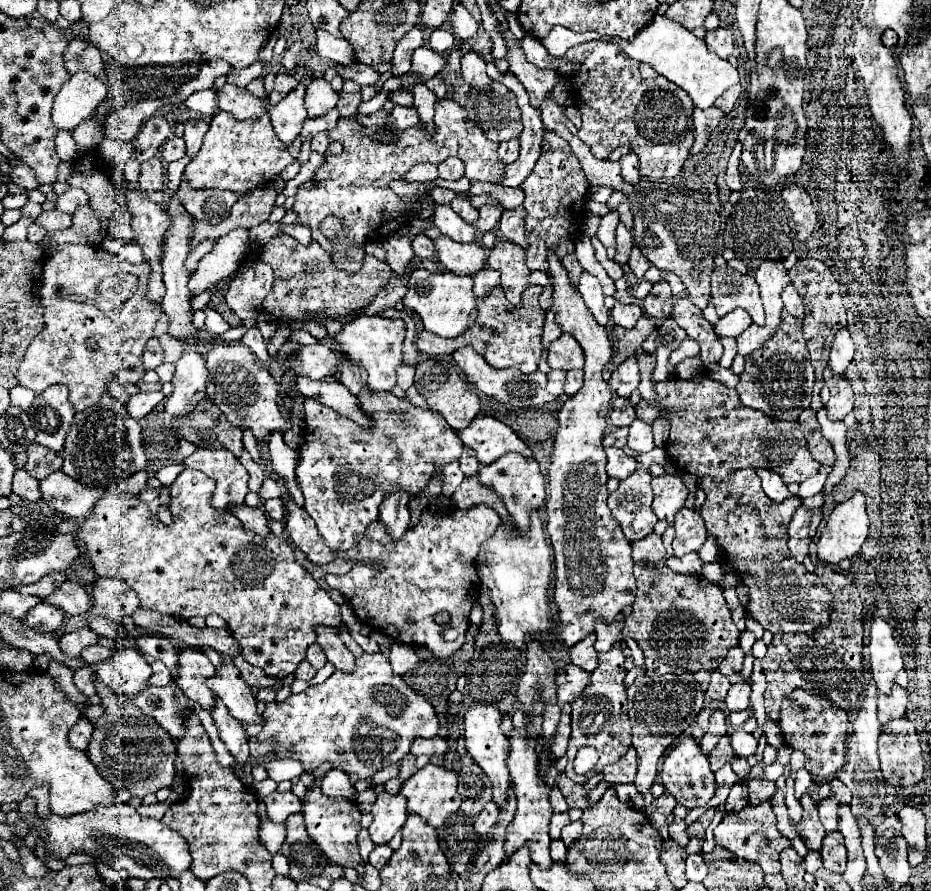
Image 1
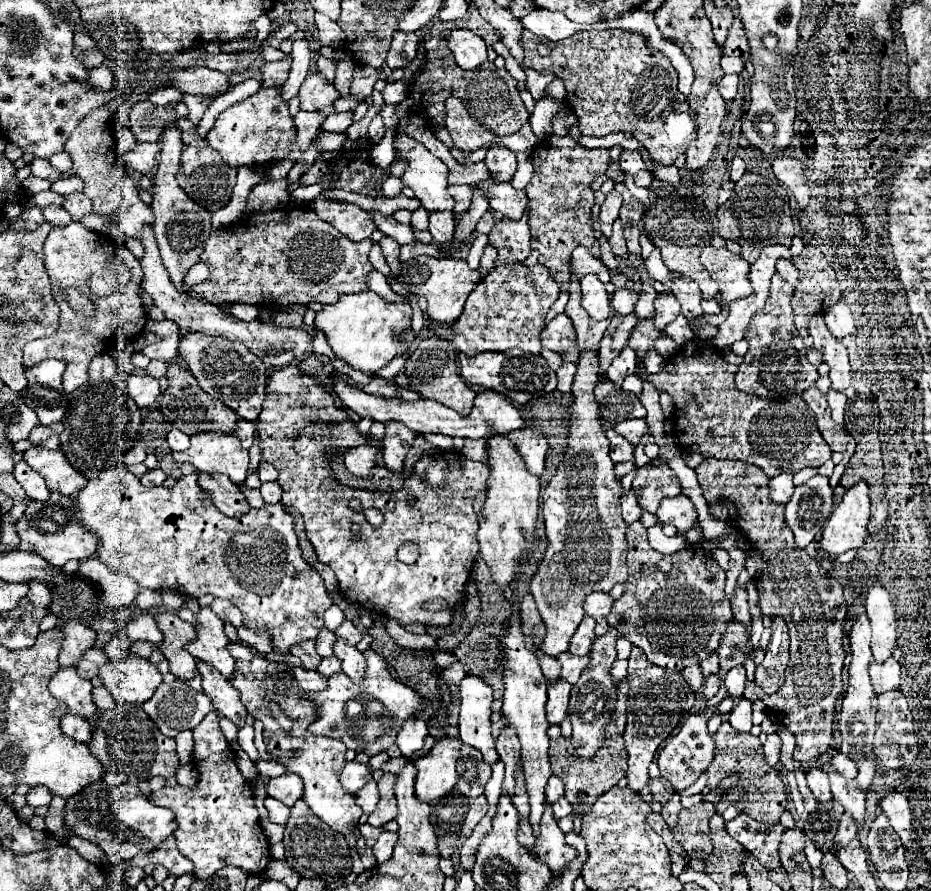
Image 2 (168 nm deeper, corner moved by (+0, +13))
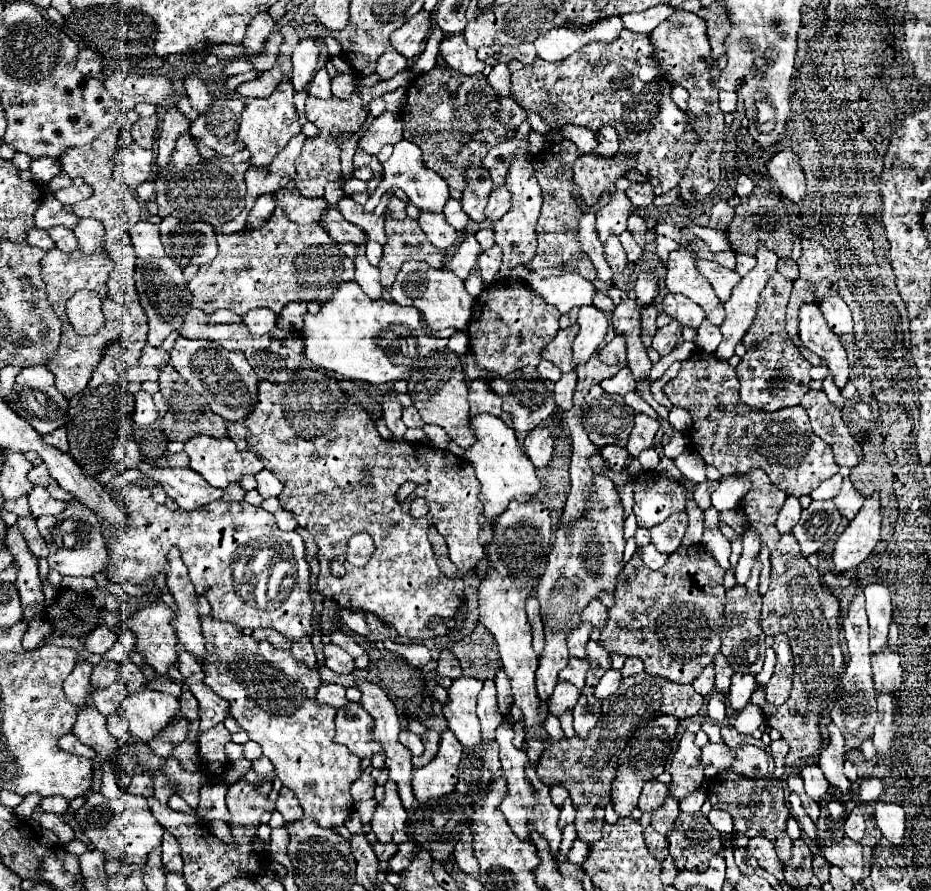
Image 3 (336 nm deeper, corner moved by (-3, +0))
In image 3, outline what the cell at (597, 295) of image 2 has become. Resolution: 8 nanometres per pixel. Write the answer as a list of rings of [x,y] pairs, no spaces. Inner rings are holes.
[[[583,306],[579,310],[577,324],[579,324],[579,332],[573,342],[573,362],[575,364],[587,360],[601,346],[603,338],[607,336],[609,318],[605,316],[603,310],[595,306]]]

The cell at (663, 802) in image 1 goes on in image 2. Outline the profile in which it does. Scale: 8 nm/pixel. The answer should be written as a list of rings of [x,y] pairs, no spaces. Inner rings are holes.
[[[654,777],[654,779],[650,779],[650,781],[648,781],[648,789],[650,789],[654,801],[658,801],[658,803],[662,803],[662,805],[664,805],[664,803],[668,801],[668,797],[672,795],[672,787],[668,785],[668,781],[666,781],[664,777]]]

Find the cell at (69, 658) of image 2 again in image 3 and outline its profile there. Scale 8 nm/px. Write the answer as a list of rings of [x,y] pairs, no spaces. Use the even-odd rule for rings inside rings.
[[[79,660],[71,672],[71,676],[67,676],[65,680],[65,696],[71,704],[85,704],[89,702],[91,696],[91,686],[89,686],[89,676],[91,676],[93,664],[87,660]]]

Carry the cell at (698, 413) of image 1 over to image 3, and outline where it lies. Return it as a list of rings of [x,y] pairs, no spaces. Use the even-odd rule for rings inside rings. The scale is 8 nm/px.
[[[695,350],[681,362],[679,374],[663,386],[663,392],[673,406],[689,410],[693,418],[687,432],[691,450],[697,450],[705,464],[715,466],[723,476],[761,468],[779,490],[803,496],[811,494],[819,482],[839,472],[831,448],[811,430],[807,412],[801,406],[777,412],[749,408],[739,398],[739,378],[727,360],[717,360],[713,354]]]

